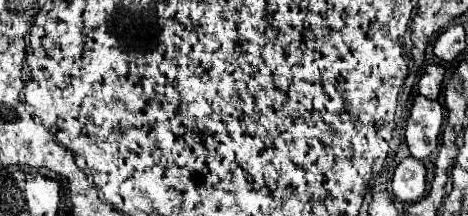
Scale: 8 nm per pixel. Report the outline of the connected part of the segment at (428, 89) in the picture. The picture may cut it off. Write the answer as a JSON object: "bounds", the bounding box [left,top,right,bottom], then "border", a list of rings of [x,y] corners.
{"bounds":[419,63,443,99],"border":[[[431,63],[425,67],[425,73],[419,79],[419,93],[429,99],[437,99],[443,83],[443,65]]]}

